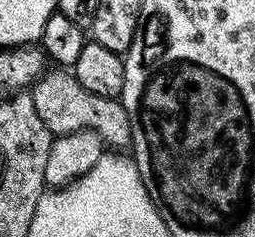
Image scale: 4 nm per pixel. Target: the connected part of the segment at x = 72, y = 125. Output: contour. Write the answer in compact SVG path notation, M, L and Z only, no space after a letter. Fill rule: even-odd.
M45 69L44 73L32 83L30 93L34 100L34 112L38 112L38 120L46 124L46 128L53 136L79 130L92 130L103 140L105 147L124 148L131 143L130 120L120 99L94 96L94 92L86 92L86 88L78 84L75 73L67 69Z

